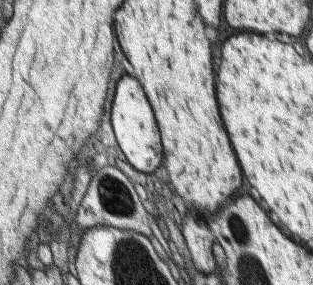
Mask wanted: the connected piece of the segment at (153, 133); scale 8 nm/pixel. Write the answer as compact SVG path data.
M123 74L118 81L117 96L113 100L111 124L118 146L136 170L149 174L163 165L164 151L160 125L157 125L152 103L149 103L143 85L137 81L135 76Z

